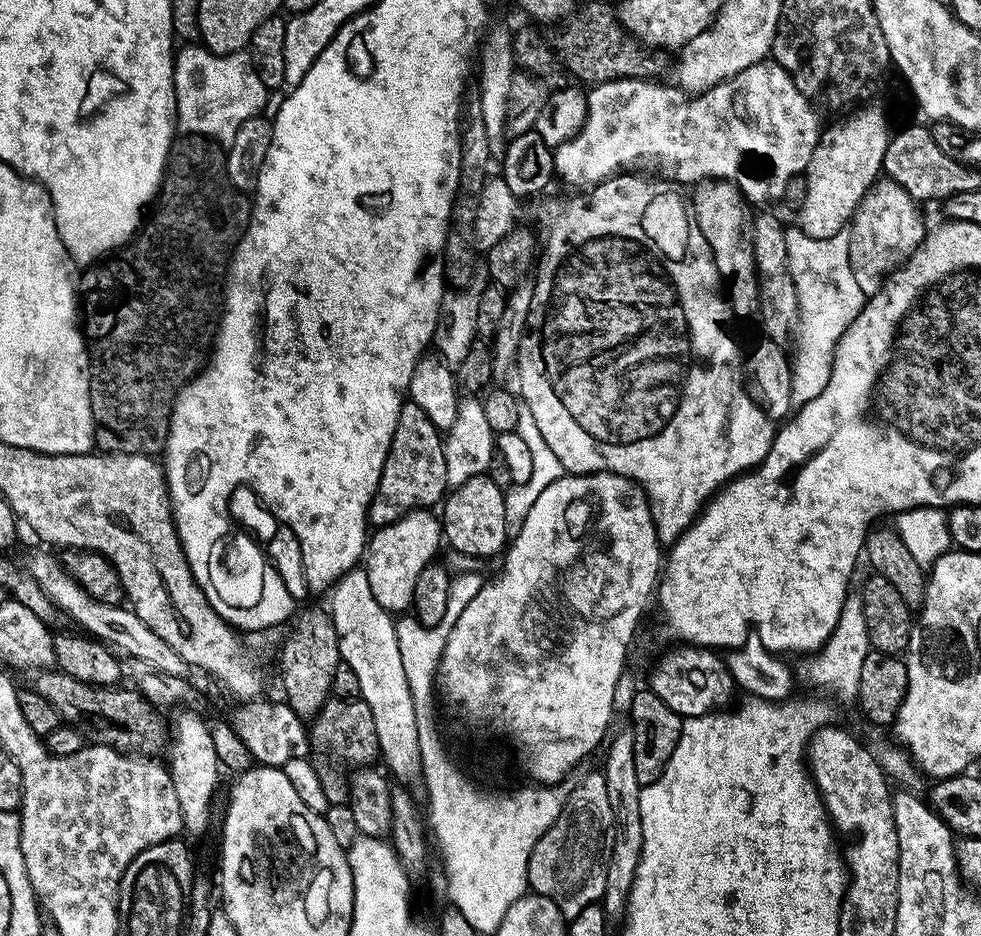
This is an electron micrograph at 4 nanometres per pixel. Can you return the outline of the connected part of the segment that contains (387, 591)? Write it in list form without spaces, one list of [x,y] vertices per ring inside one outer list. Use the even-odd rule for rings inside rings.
[[[428,510],[408,512],[402,518],[375,529],[366,541],[366,559],[362,567],[370,578],[370,594],[378,606],[390,614],[408,612],[412,607],[412,591],[418,574],[427,564],[433,563],[436,551],[442,548],[442,524]],[[368,560],[368,561],[367,561]]]

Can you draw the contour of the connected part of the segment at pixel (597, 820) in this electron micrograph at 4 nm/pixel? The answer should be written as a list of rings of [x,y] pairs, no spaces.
[[[603,771],[588,772],[565,795],[562,814],[546,831],[540,833],[528,859],[528,886],[535,895],[550,898],[563,910],[565,917],[576,916],[591,904],[603,901],[606,890],[606,870],[612,853],[612,811],[606,794],[606,778]]]

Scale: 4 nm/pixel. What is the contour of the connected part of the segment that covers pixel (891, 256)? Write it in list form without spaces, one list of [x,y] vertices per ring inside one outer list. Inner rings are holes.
[[[876,180],[866,196],[859,202],[850,221],[851,268],[858,278],[859,289],[865,296],[872,295],[883,287],[883,278],[891,275],[913,250],[924,240],[928,228],[920,216],[917,201],[904,187],[893,180]]]

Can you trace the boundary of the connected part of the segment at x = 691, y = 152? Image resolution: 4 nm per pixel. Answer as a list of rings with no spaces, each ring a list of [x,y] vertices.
[[[769,58],[760,61],[758,64],[751,64],[746,70],[739,72],[737,76],[732,76],[728,80],[723,80],[718,86],[703,89],[699,94],[693,95],[696,96],[693,100],[683,100],[680,97],[683,96],[681,89],[675,86],[669,86],[667,83],[665,83],[666,85],[656,83],[660,82],[649,82],[647,79],[637,78],[635,80],[607,80],[604,84],[595,85],[587,93],[588,113],[584,119],[584,125],[580,127],[580,132],[572,140],[567,140],[565,144],[554,150],[556,157],[555,175],[559,179],[561,176],[568,184],[577,184],[580,190],[601,184],[603,180],[608,180],[625,170],[635,170],[640,174],[655,174],[664,177],[665,180],[674,180],[681,186],[695,186],[701,180],[713,178],[730,180],[739,182],[739,190],[746,197],[749,205],[764,204],[760,206],[768,206],[771,205],[768,204],[771,200],[779,201],[783,197],[784,187],[790,178],[801,175],[805,171],[807,163],[810,162],[810,156],[814,153],[815,144],[818,142],[822,131],[820,116],[812,109],[815,108],[813,101],[800,93],[792,75],[781,64],[777,64],[775,60]]]

